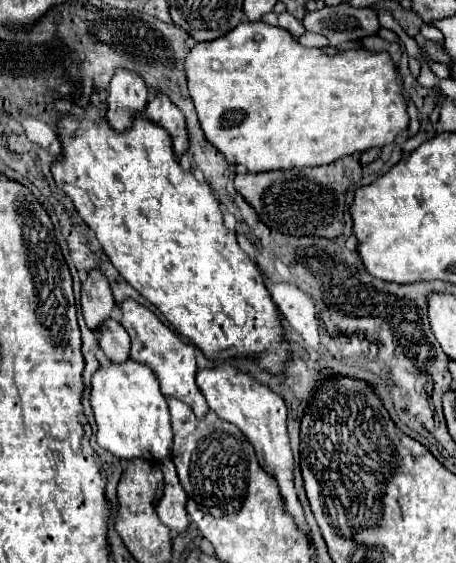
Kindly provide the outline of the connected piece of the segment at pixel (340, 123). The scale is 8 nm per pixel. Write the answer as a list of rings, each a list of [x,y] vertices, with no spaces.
[[[241,22],[237,30],[213,42],[199,42],[187,54],[185,70],[205,138],[227,162],[243,164],[249,172],[331,164],[343,156],[395,142],[409,128],[403,80],[389,52],[345,50],[325,54],[319,48],[301,46],[289,32],[277,26]]]

